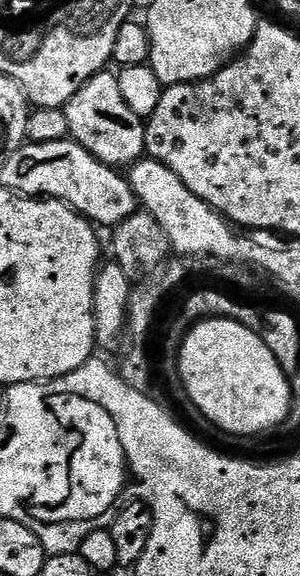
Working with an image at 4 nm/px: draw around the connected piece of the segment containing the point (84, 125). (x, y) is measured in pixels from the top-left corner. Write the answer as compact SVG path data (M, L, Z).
M114 70L98 71L75 96L67 102L65 112L70 138L81 144L95 159L116 169L130 168L144 158L147 149L145 121L129 109L125 97L121 97L121 85Z

